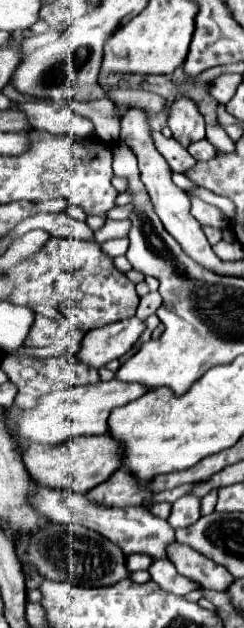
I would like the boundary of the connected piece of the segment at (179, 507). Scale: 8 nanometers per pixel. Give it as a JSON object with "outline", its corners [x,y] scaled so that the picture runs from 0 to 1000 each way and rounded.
{"outline":[[[770,787],[770,790],[730,793],[705,803],[689,831],[705,841],[754,841],[754,838],[787,838],[811,825],[820,825],[820,793]]]}

